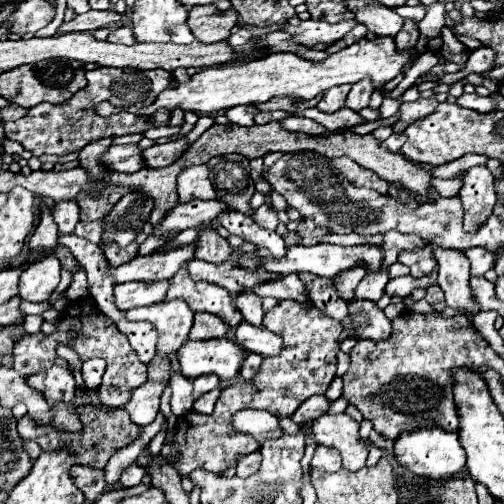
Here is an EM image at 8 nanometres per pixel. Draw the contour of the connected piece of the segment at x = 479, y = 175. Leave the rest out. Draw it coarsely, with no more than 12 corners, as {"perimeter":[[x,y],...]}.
{"perimeter":[[486,165],[462,177],[464,229],[476,231],[496,203]]}

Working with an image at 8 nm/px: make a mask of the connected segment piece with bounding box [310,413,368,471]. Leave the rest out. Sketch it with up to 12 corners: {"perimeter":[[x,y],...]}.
{"perimeter":[[324,413],[310,423],[318,445],[342,453],[344,469],[366,465],[358,423]]}

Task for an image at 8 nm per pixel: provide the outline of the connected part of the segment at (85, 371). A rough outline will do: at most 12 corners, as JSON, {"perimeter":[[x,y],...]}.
{"perimeter":[[104,359],[82,363],[84,387],[88,391],[102,383]]}

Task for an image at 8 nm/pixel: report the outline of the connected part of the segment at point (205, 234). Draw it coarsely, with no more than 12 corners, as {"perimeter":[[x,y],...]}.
{"perimeter":[[200,225],[194,257],[210,263],[228,259],[230,243],[210,225]]}

